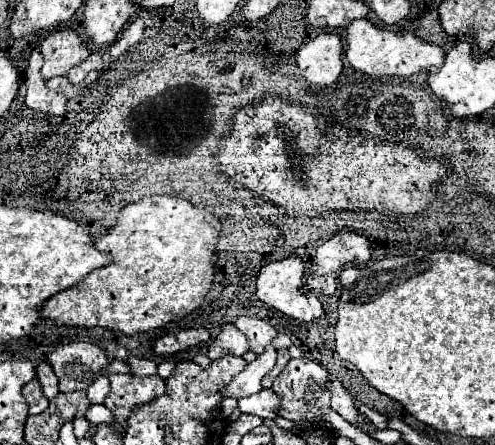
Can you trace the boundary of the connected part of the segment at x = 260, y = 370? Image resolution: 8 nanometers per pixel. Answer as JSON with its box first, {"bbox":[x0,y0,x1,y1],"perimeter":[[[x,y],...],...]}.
{"bbox":[220,346,276,398],"perimeter":[[[266,346],[266,350],[254,360],[250,362],[228,386],[224,386],[220,390],[220,394],[232,396],[232,398],[244,398],[244,396],[252,396],[256,392],[262,390],[260,380],[274,368],[276,364],[276,350],[274,346]]]}

